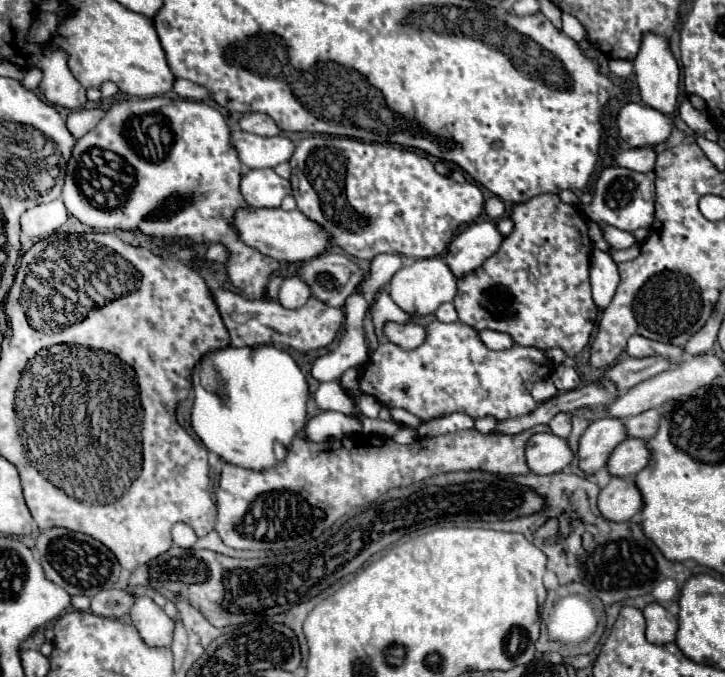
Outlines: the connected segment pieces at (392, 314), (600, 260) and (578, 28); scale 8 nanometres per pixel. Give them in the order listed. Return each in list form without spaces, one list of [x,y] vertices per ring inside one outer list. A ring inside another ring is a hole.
[[[381,290],[373,308],[371,308],[371,314],[373,314],[373,322],[375,322],[375,332],[379,336],[379,340],[385,340],[381,328],[385,322],[397,322],[397,324],[405,324],[409,322],[413,316],[405,310],[401,310],[389,296],[387,290]]]
[[[593,250],[591,254],[591,288],[593,288],[593,300],[599,310],[605,310],[609,302],[615,296],[619,284],[619,272],[617,264],[611,260],[607,252]]]
[[[563,14],[563,32],[569,36],[569,38],[573,38],[573,40],[587,40],[587,36],[585,36],[585,28],[579,24],[579,20],[577,18],[573,18],[573,16],[569,16],[569,14]]]

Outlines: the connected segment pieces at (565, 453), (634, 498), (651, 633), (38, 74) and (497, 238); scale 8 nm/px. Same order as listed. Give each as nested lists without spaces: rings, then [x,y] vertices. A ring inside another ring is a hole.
[[[551,432],[533,434],[525,444],[527,466],[535,474],[555,474],[561,472],[573,460],[567,440],[553,436]]]
[[[611,478],[611,482],[599,492],[599,512],[611,522],[631,520],[641,510],[641,494],[631,478]]]
[[[647,604],[643,608],[643,616],[647,620],[647,640],[651,644],[667,644],[675,640],[677,618],[661,604]]]
[[[33,66],[29,72],[27,72],[27,76],[21,80],[23,84],[25,84],[25,88],[29,88],[29,90],[33,90],[33,92],[37,92],[37,88],[39,88],[39,82],[41,82],[41,78],[43,78],[43,72],[41,72],[41,68],[37,68],[37,66]]]
[[[493,220],[475,222],[467,226],[451,244],[447,250],[447,264],[451,272],[457,278],[463,278],[477,268],[483,266],[483,262],[493,256],[501,244],[503,236],[499,234]]]

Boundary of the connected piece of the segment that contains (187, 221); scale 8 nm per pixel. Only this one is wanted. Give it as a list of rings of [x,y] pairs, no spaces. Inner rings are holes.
[[[143,98],[125,100],[107,110],[103,120],[77,140],[73,156],[67,164],[67,176],[63,184],[63,204],[71,216],[93,228],[111,230],[141,230],[147,236],[161,238],[187,238],[191,244],[221,242],[231,252],[227,262],[229,280],[241,286],[249,298],[265,296],[269,276],[279,268],[279,262],[263,256],[261,252],[241,244],[235,230],[229,226],[233,212],[247,206],[239,192],[241,162],[237,152],[229,146],[229,126],[219,110],[207,102],[173,100],[173,98]],[[89,196],[103,196],[99,204],[93,204]]]

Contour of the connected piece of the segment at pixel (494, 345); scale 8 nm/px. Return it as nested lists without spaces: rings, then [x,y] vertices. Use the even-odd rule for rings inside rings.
[[[481,330],[479,332],[483,344],[491,350],[505,350],[505,348],[511,348],[515,342],[509,334],[503,334],[503,332],[493,332],[493,330]]]

